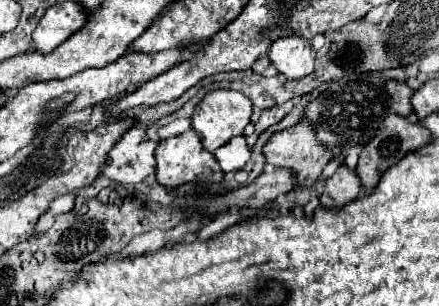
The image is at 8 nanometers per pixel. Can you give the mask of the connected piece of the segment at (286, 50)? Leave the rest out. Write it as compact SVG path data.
M289 35L271 45L269 59L287 79L301 79L313 73L315 51L309 39Z

